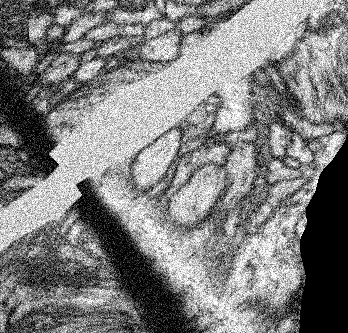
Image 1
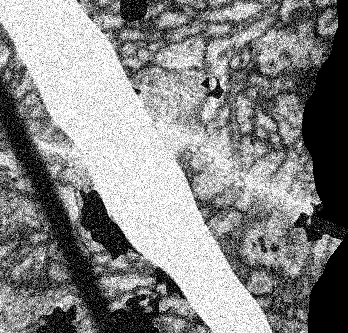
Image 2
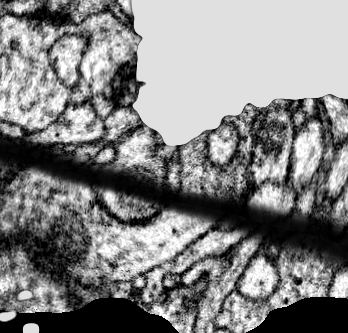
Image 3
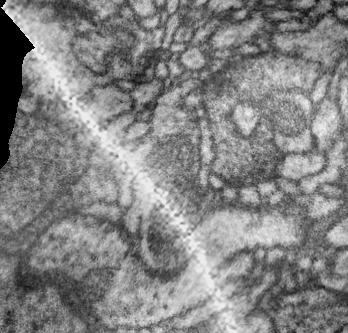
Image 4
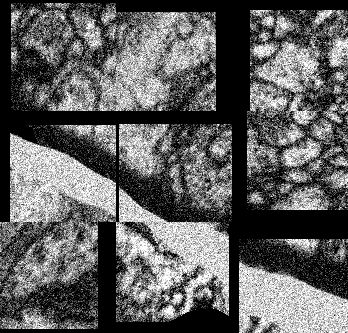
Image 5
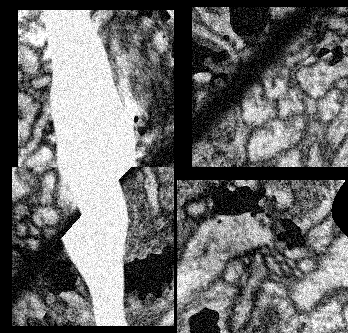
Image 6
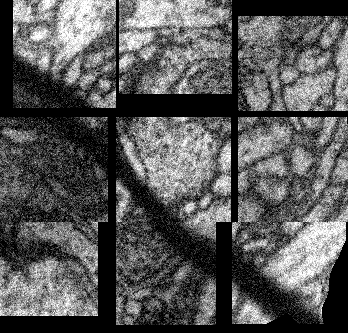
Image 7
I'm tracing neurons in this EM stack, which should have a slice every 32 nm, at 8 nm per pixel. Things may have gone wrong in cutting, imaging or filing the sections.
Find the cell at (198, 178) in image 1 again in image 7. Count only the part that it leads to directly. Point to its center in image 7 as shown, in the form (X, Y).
(274, 137)

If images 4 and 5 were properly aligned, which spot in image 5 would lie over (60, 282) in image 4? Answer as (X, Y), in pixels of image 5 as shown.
(38, 305)

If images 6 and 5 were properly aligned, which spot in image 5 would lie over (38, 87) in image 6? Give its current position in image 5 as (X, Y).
(98, 62)

